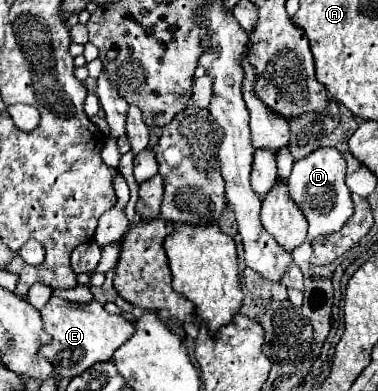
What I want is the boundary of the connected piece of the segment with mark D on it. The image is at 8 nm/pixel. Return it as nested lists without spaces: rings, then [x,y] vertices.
[[[317,148],[309,156],[295,160],[287,184],[291,198],[303,210],[309,222],[309,240],[337,232],[353,214],[351,192],[345,184],[345,160],[335,148]]]

